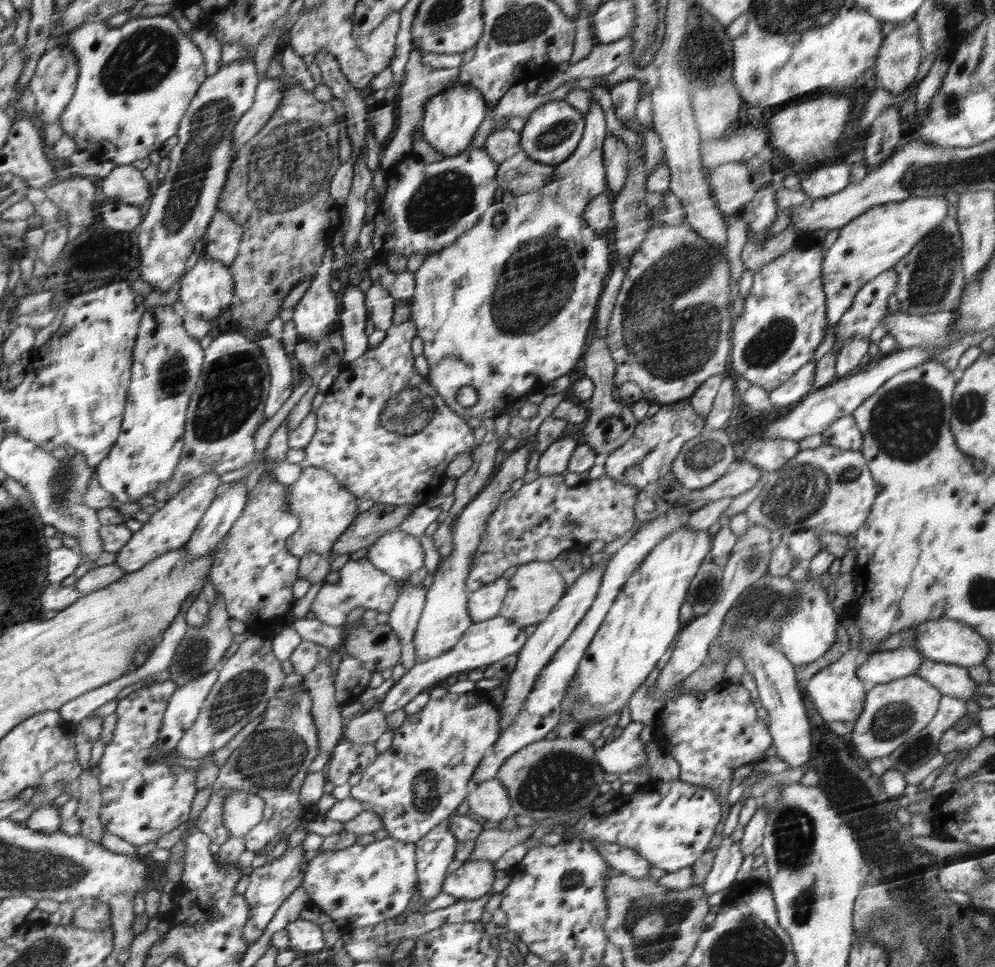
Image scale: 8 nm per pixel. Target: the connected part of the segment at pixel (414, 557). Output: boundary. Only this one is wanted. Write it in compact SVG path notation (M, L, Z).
M392 529L369 547L366 558L375 568L406 582L410 574L424 566L424 548L418 538Z

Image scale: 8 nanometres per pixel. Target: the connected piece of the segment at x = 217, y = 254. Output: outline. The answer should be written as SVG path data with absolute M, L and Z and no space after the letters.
M219 210L205 237L207 244L204 251L207 251L212 258L232 266L240 255L243 232L244 227L232 217L230 211Z

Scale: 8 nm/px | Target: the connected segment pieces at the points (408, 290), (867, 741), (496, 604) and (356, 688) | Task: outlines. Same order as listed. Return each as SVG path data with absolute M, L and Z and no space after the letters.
M371 263L368 268L371 280L378 280L395 301L410 301L415 289L415 276L408 270L396 273L388 265Z
M917 674L877 684L867 690L863 714L856 718L850 733L856 750L869 761L891 755L912 735L927 727L941 702L939 689Z
M500 578L495 583L481 587L471 595L471 619L480 622L499 614L507 592L507 580Z
M345 657L340 662L338 675L333 680L338 706L354 704L358 694L366 688L370 672L360 664L360 660Z

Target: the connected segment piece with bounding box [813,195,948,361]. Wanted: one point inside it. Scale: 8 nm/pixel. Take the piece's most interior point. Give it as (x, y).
(873, 242)

